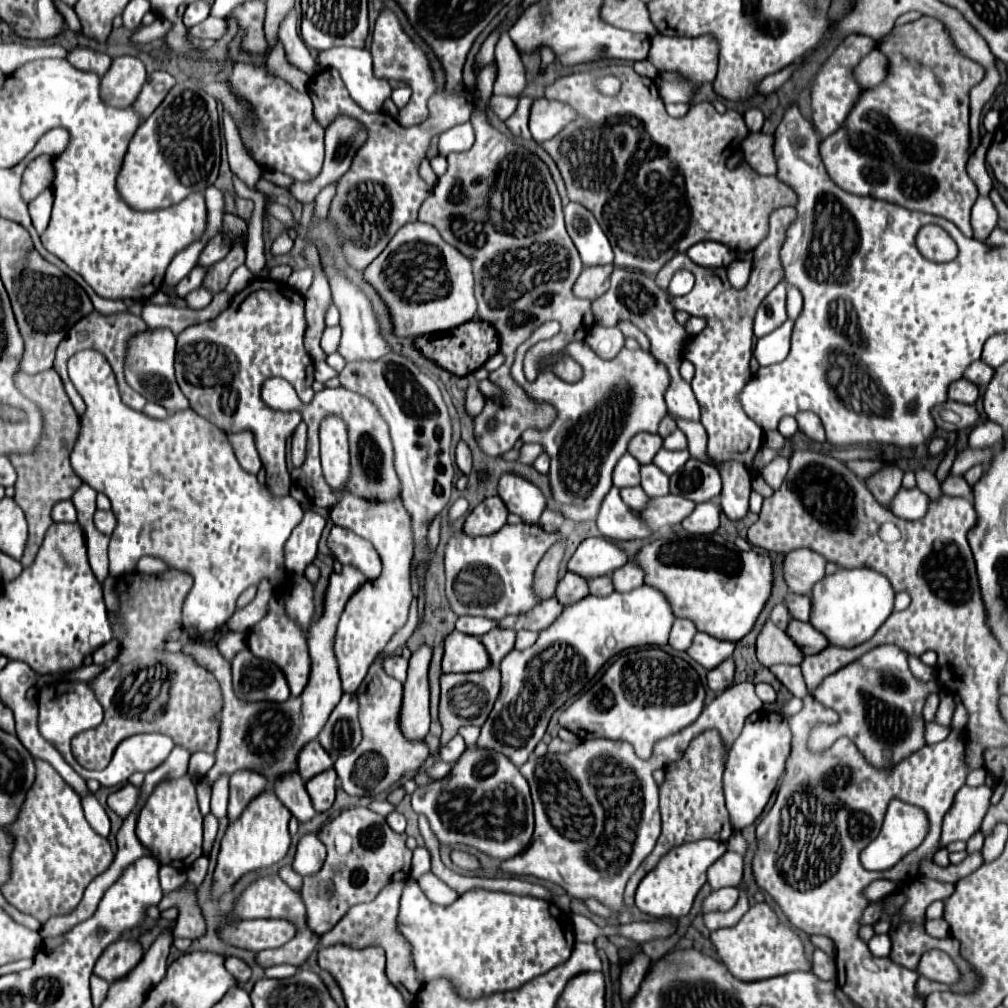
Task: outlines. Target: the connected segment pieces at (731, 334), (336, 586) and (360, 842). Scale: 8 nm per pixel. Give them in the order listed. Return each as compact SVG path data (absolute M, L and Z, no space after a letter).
M778 208L770 216L770 232L766 240L762 240L754 250L754 266L750 274L750 282L744 290L734 290L728 282L724 268L702 268L694 264L686 254L676 254L670 262L662 266L656 274L656 282L660 288L668 286L668 278L678 268L686 268L694 272L696 286L690 294L682 298L674 298L672 304L676 310L686 310L690 316L704 316L708 320L706 330L702 330L694 340L684 348L684 358L690 360L696 368L692 378L692 390L700 402L702 410L702 426L708 432L708 454L716 462L724 460L740 460L746 468L752 466L752 458L762 446L762 428L746 416L740 404L740 392L752 378L750 358L752 358L752 342L754 342L754 314L766 294L782 280L780 268L780 248L786 238L786 230L796 220L796 208Z
M344 566L342 574L330 574L326 596L324 596L324 612L316 622L310 624L310 630L308 630L308 648L310 648L310 660L312 660L308 684L300 696L296 696L296 698L292 696L286 702L280 702L280 704L278 702L276 704L274 702L258 702L258 704L240 702L232 690L230 662L220 656L216 646L204 646L204 644L194 642L184 648L186 654L194 656L198 660L198 664L208 668L216 676L220 690L222 690L224 704L222 704L222 712L220 712L220 742L218 742L218 750L216 750L216 764L206 774L210 784L218 778L218 774L234 774L236 770L242 770L242 768L256 770L256 772L264 774L270 782L274 782L274 778L278 778L282 774L296 770L298 750L306 742L318 738L322 726L326 724L326 718L330 716L330 712L342 698L338 662L334 656L336 626L338 626L340 614L344 610L344 604L366 580L368 578L362 572L358 572L350 566Z
M348 808L348 810L340 812L340 816L336 816L330 824L326 824L326 832L324 832L324 828L320 830L320 838L322 838L322 842L326 838L328 856L326 856L324 866L316 874L310 874L304 878L302 896L304 896L306 910L308 910L308 926L314 932L324 934L336 926L336 922L348 912L350 906L360 904L360 902L372 902L388 882L402 880L404 878L402 874L408 874L412 850L406 848L406 834L396 834L386 824L384 816L374 814L366 808Z

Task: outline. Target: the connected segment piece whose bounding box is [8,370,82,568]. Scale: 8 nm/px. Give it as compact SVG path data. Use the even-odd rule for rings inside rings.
M44 370L42 374L34 374L34 376L18 372L14 376L14 384L42 412L42 438L40 438L40 444L34 448L34 454L26 454L26 456L10 454L8 456L8 460L14 464L16 474L18 474L18 480L14 484L16 488L14 500L24 510L26 522L28 522L28 542L26 542L24 556L20 560L20 564L26 568L32 564L38 548L42 546L44 534L52 524L52 518L50 518L52 506L60 500L70 500L74 490L78 490L78 486L82 484L82 480L74 474L70 466L70 452L78 438L80 422L78 422L78 414L74 406L70 404L64 392L62 380L56 374L56 370Z

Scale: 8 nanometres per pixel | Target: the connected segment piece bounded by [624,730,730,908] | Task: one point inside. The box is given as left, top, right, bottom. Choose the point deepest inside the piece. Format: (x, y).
(691, 799)

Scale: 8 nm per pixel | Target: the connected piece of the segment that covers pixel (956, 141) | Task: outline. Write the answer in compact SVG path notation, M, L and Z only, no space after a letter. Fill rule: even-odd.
M922 16L920 20L916 22L910 22L906 26L896 26L892 28L892 32L878 44L878 50L886 56L888 60L888 72L886 72L886 78L882 80L882 84L874 86L874 88L866 88L866 94L862 94L858 98L858 102L854 104L854 108L850 110L848 118L846 118L846 124L842 124L842 128L838 128L834 134L826 136L822 142L820 142L820 158L826 166L826 172L828 176L846 192L850 194L856 194L856 196L874 196L874 198L880 198L880 200L886 200L886 202L892 202L892 204L898 204L902 208L908 208L908 210L920 210L920 212L926 212L926 214L934 214L934 216L942 216L950 222L954 222L958 226L958 230L964 234L964 236L972 236L972 226L970 226L970 208L972 204L976 202L978 198L978 190L974 186L974 182L968 178L966 174L966 162L968 162L968 140L970 140L970 128L969 128L969 115L970 115L970 100L969 94L972 90L972 86L976 86L982 78L984 78L984 68L970 60L968 56L960 54L958 48L954 46L954 40L950 38L950 32L946 30L946 26L938 20L938 18L932 18L932 16Z

